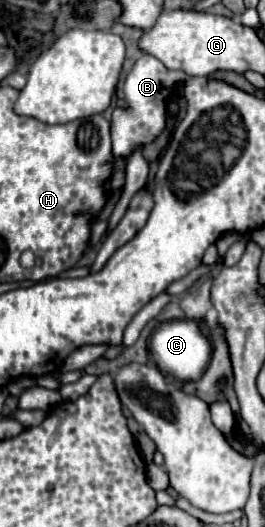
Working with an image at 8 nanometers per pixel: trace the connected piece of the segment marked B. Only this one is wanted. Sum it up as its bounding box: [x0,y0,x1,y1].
[112,53,184,157]

